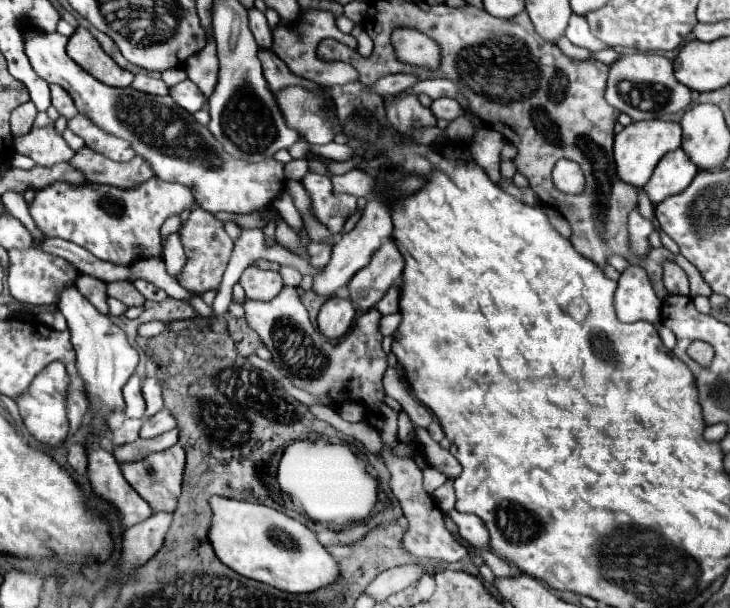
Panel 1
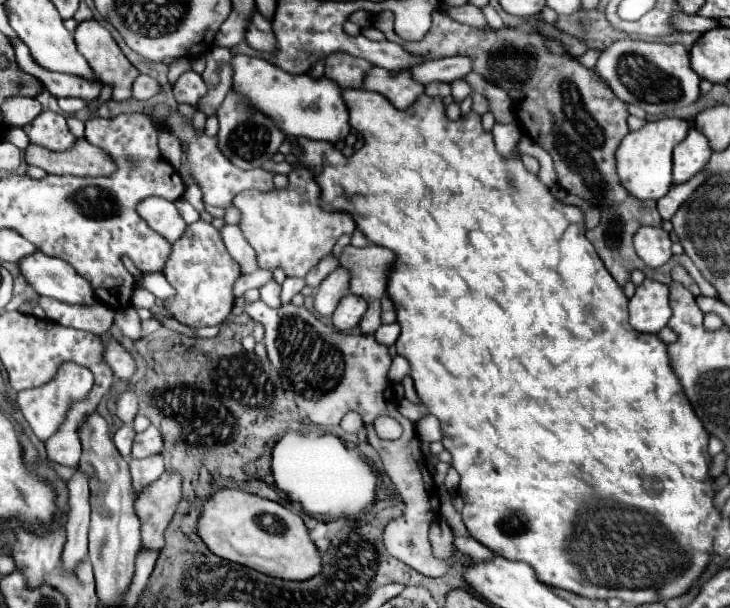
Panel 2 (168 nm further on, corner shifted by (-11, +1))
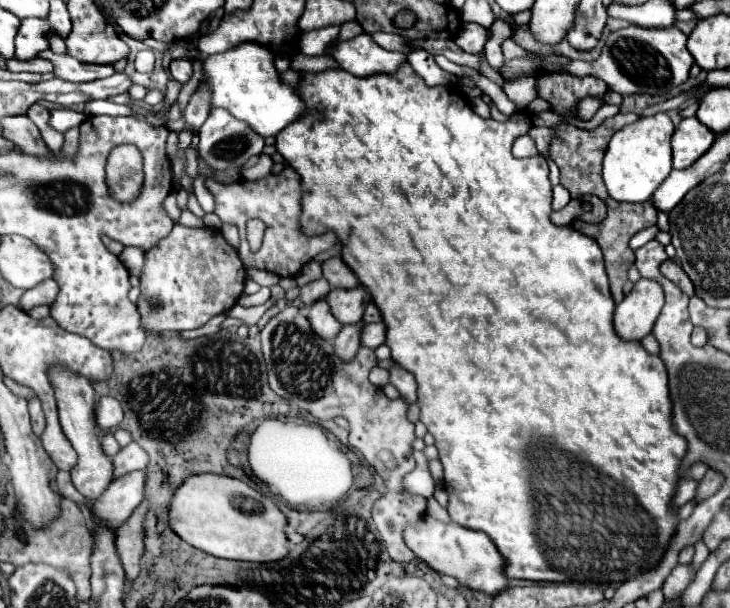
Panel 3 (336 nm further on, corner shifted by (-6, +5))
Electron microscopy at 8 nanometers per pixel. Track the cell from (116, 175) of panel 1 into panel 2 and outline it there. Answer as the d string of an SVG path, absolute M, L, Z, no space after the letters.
M76 139L76 143L66 151L50 151L46 147L30 143L24 151L26 163L42 167L46 173L54 175L84 175L84 177L102 177L112 173L112 159L102 151L90 145L86 139Z

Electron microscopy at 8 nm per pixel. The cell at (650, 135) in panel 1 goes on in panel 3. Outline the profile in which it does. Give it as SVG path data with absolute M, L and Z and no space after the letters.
M655 113L651 117L639 117L635 123L625 125L613 135L603 161L603 181L607 185L609 195L615 201L627 203L651 201L655 189L659 189L659 185L671 173L669 139L673 135L673 129L675 127L667 113Z

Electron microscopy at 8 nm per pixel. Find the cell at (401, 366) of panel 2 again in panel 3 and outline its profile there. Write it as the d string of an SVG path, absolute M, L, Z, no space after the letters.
M373 367L371 373L369 373L369 381L377 387L383 387L389 381L389 371L383 369L383 367Z

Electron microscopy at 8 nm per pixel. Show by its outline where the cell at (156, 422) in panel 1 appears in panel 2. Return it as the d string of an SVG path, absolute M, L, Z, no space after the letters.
M148 427L144 433L138 433L134 437L134 445L132 445L132 453L130 459L144 459L150 455L156 455L162 451L162 439L160 439L160 431L156 427Z

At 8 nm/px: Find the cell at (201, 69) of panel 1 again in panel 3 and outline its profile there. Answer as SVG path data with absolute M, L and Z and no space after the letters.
M189 146L185 150L185 157L187 159L187 173L191 175L191 178L197 177L198 173L198 152L197 149Z

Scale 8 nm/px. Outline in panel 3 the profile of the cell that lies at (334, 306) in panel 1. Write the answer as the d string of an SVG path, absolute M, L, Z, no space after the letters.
M331 289L327 295L333 317L341 323L357 323L365 311L365 291L359 289Z

